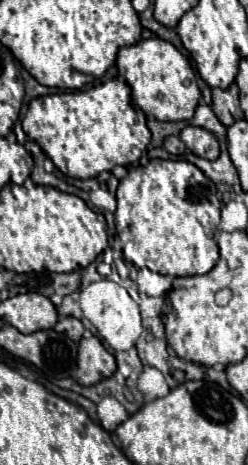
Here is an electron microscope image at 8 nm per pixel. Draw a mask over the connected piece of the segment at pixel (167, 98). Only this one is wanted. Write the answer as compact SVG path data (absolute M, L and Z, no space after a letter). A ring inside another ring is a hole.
M148 38L132 46L124 46L116 58L118 72L132 90L132 102L158 120L190 120L200 100L196 74L184 54L162 38Z

